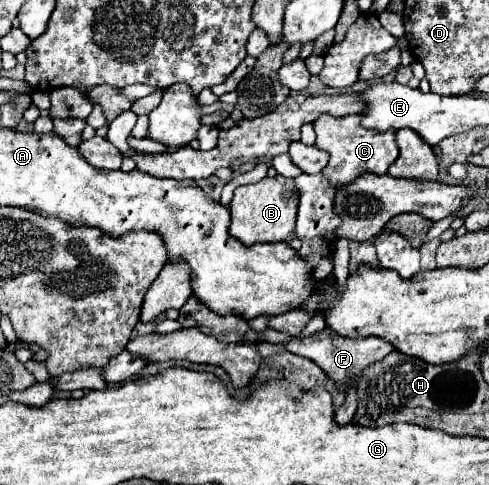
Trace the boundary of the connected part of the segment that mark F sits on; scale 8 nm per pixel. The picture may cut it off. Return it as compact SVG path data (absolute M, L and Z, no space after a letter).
M324 328L324 330L308 336L308 338L292 338L292 340L288 340L288 342L284 342L284 348L286 348L288 352L296 354L296 356L314 360L314 362L326 372L326 376L328 376L332 382L336 382L336 384L340 384L340 386L344 384L344 390L346 390L345 401L344 404L342 404L342 408L336 412L336 414L342 414L342 416L336 416L338 424L350 422L350 420L354 418L354 414L356 414L356 398L358 398L358 396L356 396L356 386L350 384L350 382L354 382L368 366L380 362L382 358L386 358L386 356L394 350L390 342L386 342L386 340L382 340L382 338L378 338L378 336L346 338L346 336L336 334L336 332L330 330L330 328Z

